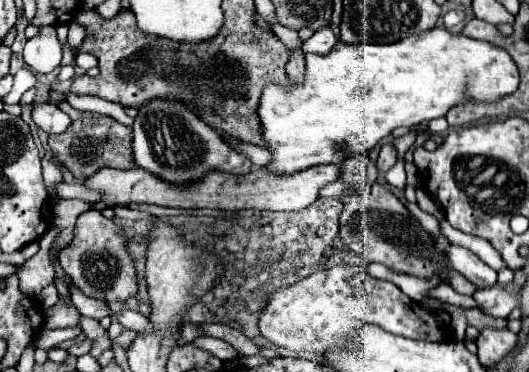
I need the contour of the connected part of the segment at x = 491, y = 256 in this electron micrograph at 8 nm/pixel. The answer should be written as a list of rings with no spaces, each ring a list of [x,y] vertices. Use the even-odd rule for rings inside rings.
[[[444,221],[440,225],[440,233],[450,241],[450,243],[456,243],[460,247],[466,247],[470,249],[472,253],[476,253],[486,265],[490,265],[494,271],[500,271],[500,269],[506,269],[506,263],[502,259],[502,255],[486,241],[486,239],[480,239],[476,235],[468,235],[468,233],[462,233],[462,231],[456,231],[448,221]]]

